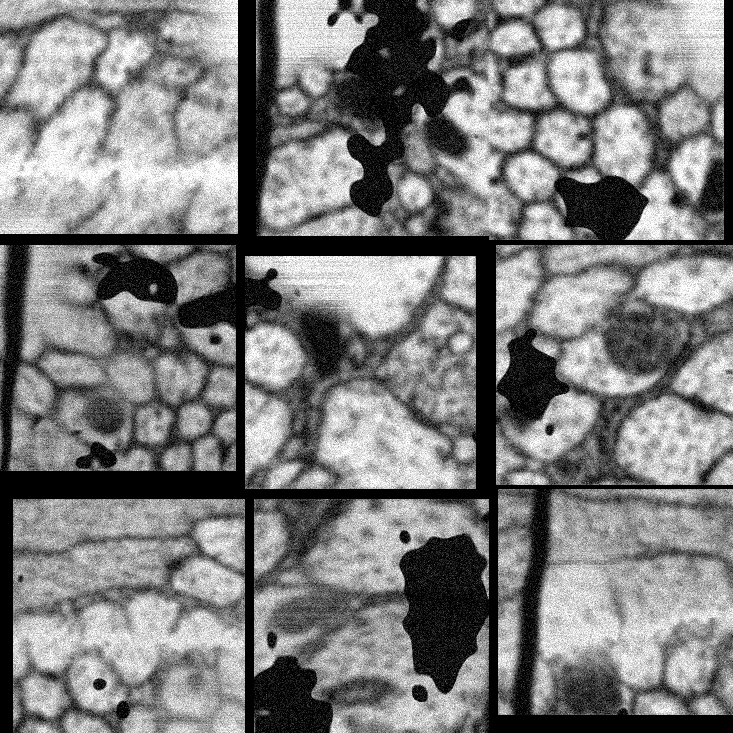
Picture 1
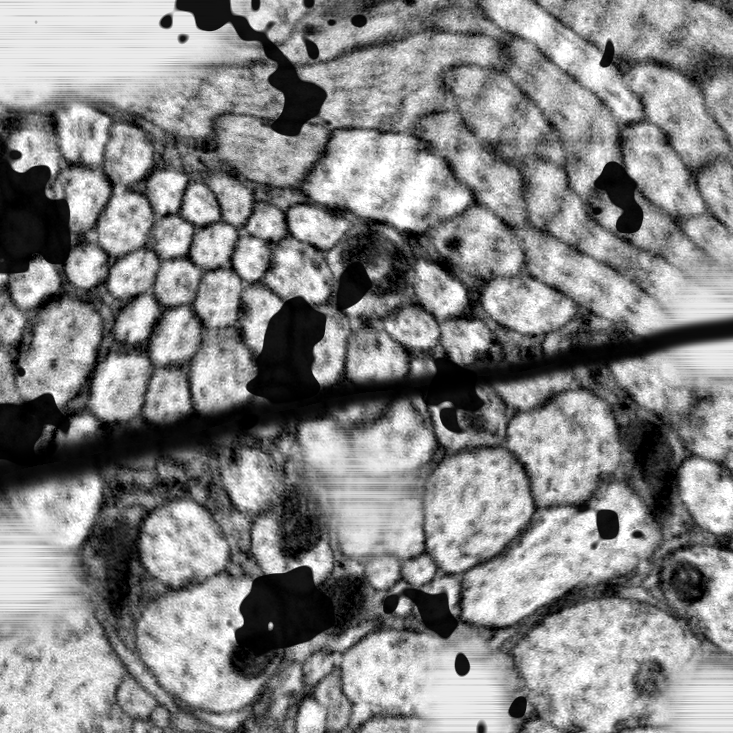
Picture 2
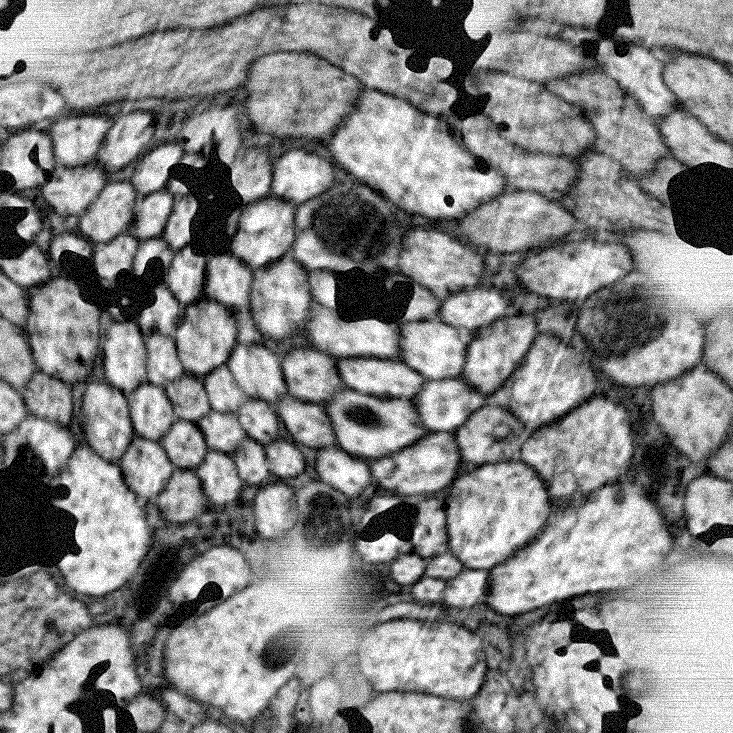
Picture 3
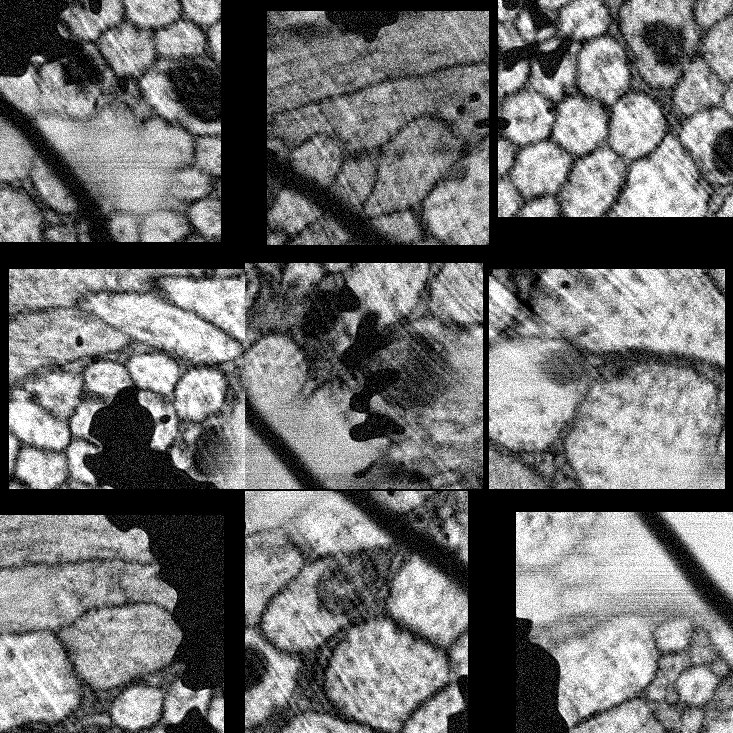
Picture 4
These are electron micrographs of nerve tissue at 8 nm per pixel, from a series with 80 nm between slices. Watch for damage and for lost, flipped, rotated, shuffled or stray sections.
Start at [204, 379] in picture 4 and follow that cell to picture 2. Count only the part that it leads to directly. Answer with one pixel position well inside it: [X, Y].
[33, 160]

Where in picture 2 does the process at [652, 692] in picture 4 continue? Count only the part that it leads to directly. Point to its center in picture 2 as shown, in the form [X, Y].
[339, 710]

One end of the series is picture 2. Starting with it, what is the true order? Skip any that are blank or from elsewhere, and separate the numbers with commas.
2, 3, 1, 4

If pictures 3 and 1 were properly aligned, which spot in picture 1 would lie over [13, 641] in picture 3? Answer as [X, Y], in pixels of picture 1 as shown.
[458, 387]

